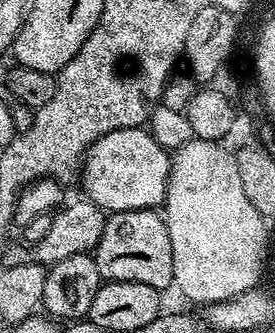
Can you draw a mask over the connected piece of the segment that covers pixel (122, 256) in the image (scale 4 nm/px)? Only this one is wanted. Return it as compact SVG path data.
M157 210L113 212L107 218L102 240L92 254L103 280L152 285L159 293L165 292L165 287L169 288L174 282L172 240L168 237L166 220Z

